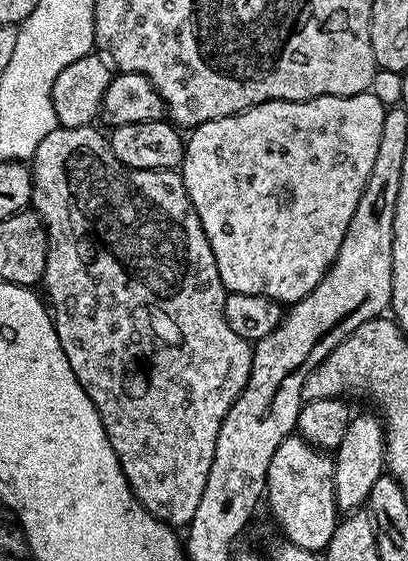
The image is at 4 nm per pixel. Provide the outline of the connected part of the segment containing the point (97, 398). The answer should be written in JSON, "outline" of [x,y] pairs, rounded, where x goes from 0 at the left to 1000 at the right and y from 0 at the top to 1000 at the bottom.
{"outline":[[[225,223],[169,230],[140,226],[123,234],[123,241],[113,241],[103,255],[93,255],[88,273],[74,282],[74,299],[76,371],[103,390],[118,421],[118,453],[103,515],[123,545],[142,611],[152,611],[152,626],[162,626],[172,661],[181,661],[191,683],[201,683],[201,697],[221,704],[221,718],[230,718],[230,725],[245,736],[250,761],[270,783],[270,797],[279,797],[279,811],[289,811],[289,825],[348,904],[368,911],[368,918],[417,938],[458,939],[466,925],[475,925],[485,895],[495,891],[495,875],[515,847],[515,829],[529,816],[534,768],[564,725],[583,711],[583,704],[593,704],[613,676],[620,617],[603,604],[593,604],[593,597],[581,597],[564,585],[564,576],[554,576],[549,542],[559,522],[544,504],[544,490],[534,490],[534,469],[505,426],[505,412],[495,412],[495,398],[456,348],[451,319],[429,301],[309,298],[279,276],[267,246],[257,239],[252,244]]]}

